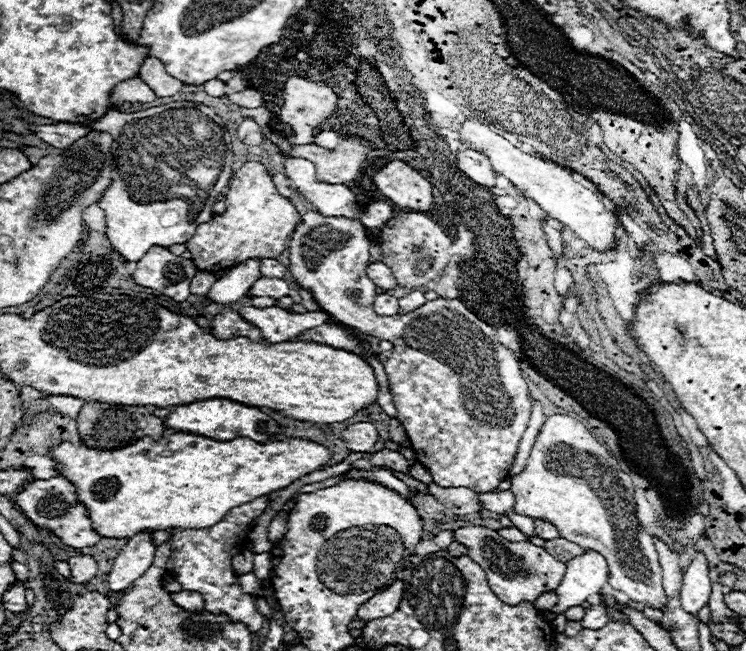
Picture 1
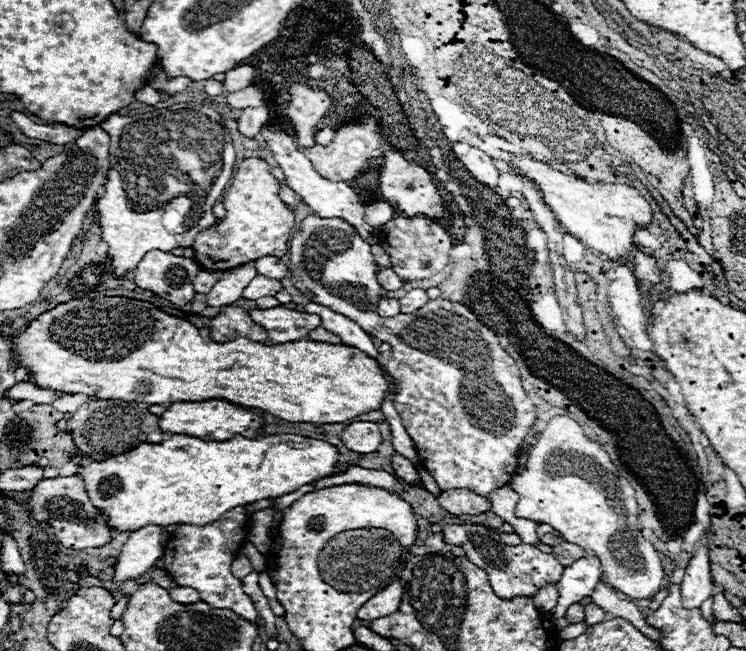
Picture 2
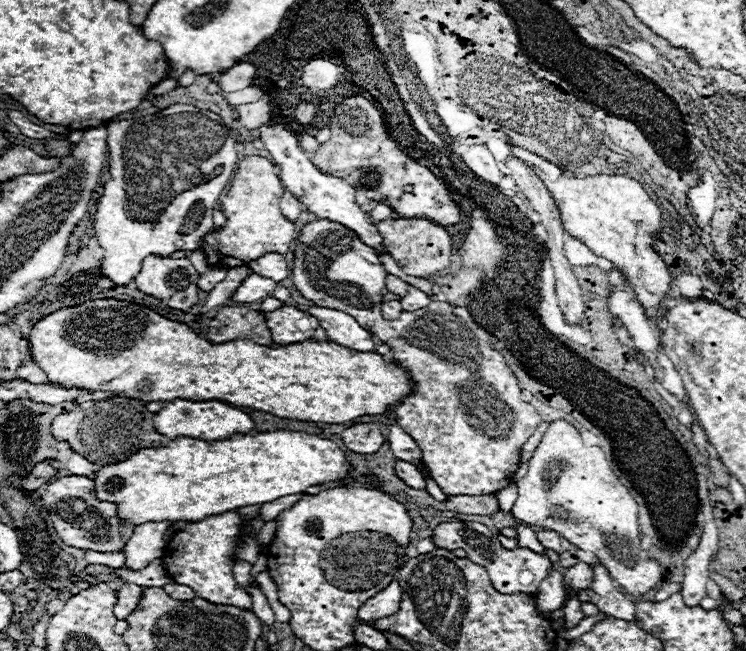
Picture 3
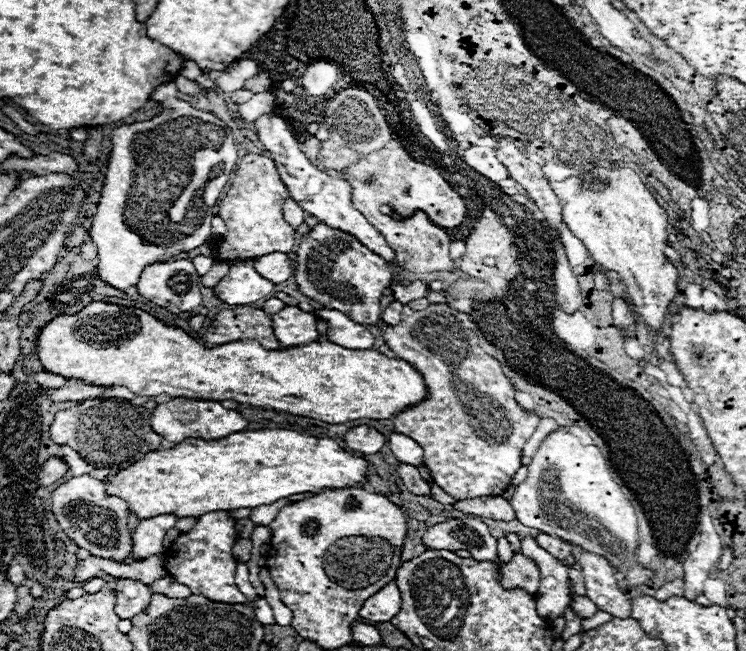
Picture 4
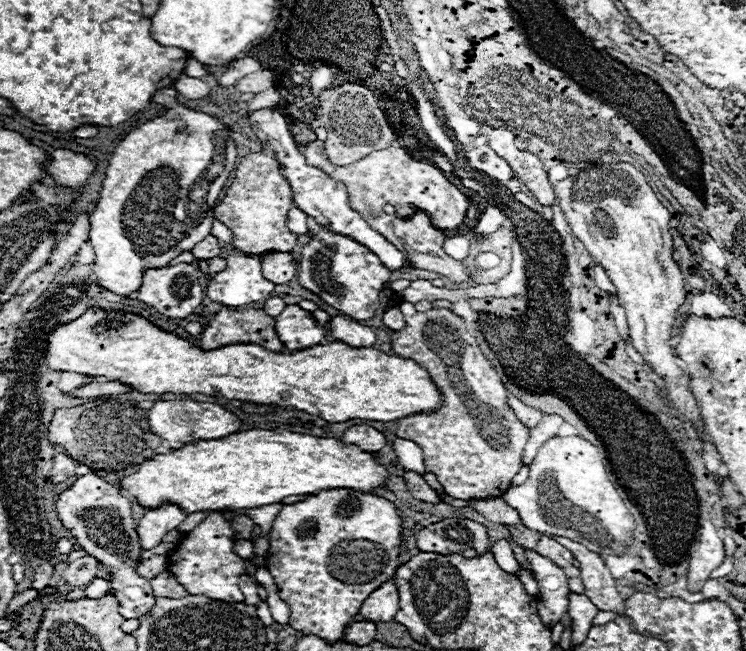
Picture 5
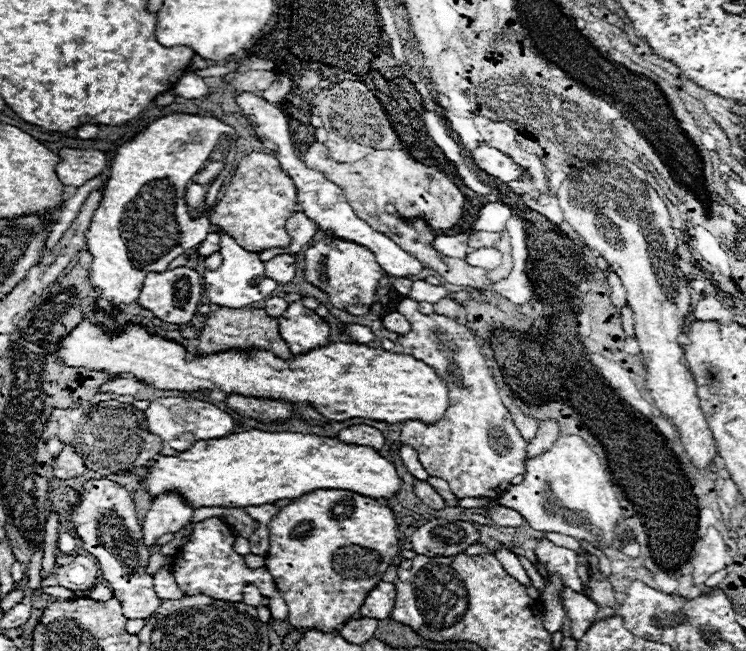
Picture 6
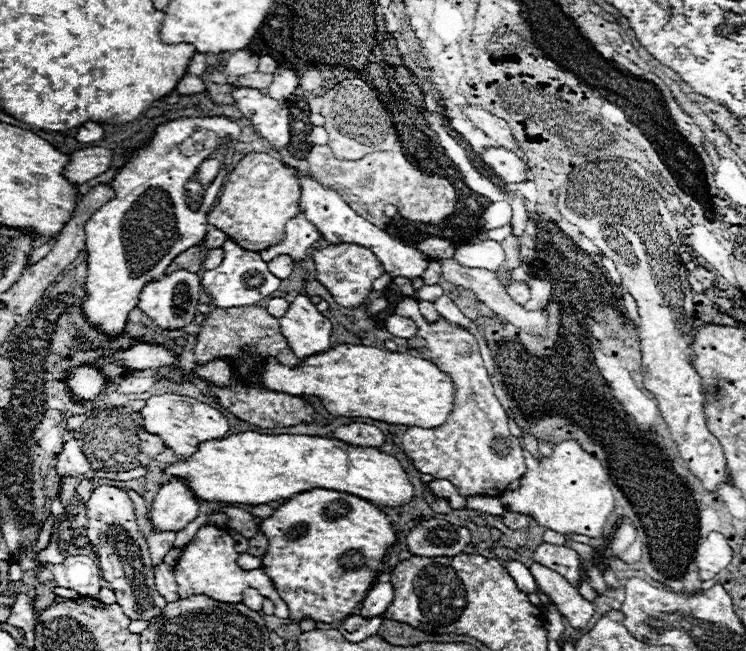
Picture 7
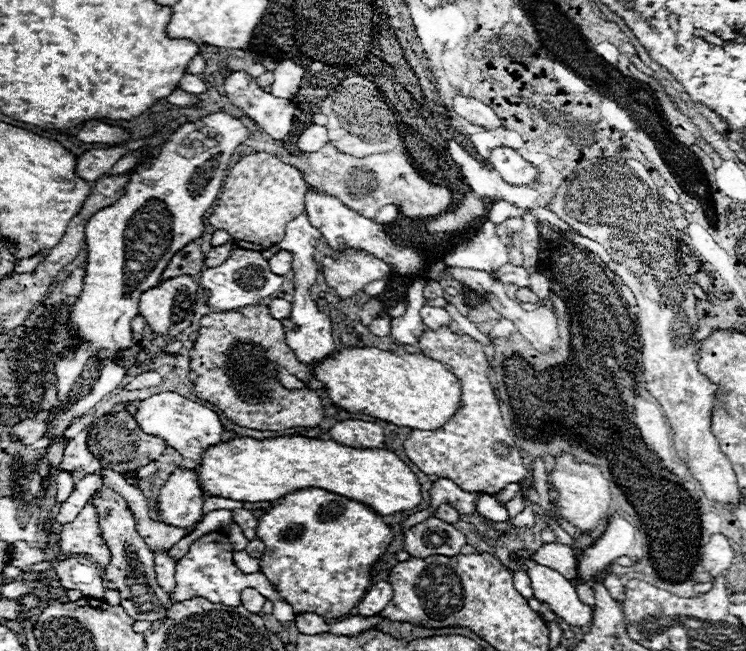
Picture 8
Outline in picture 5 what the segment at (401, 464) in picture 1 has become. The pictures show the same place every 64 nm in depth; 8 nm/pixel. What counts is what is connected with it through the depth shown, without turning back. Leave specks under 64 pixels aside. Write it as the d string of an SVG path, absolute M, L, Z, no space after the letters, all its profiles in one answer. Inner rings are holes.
M408 470L404 474L404 480L406 480L406 486L408 486L408 490L412 492L414 498L418 498L422 502L430 502L430 504L438 504L440 502L440 496L436 494L436 490L432 490L420 474Z

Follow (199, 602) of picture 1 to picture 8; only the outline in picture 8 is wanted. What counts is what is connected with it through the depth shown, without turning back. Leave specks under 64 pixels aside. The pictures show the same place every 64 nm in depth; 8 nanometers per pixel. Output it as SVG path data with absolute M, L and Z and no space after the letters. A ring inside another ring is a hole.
M162 550L162 552L154 552L154 564L156 564L158 584L166 592L172 592L174 586L176 586L176 582L174 582L174 566L176 566L176 560L170 558L168 550Z

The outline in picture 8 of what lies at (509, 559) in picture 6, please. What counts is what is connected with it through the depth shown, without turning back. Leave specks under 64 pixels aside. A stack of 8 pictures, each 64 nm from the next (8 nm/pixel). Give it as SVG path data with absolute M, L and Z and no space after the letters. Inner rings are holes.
M520 570L520 572L514 572L514 586L518 588L518 592L528 600L528 598L532 598L532 588L530 588L530 578L528 578L528 574L524 572L524 570Z

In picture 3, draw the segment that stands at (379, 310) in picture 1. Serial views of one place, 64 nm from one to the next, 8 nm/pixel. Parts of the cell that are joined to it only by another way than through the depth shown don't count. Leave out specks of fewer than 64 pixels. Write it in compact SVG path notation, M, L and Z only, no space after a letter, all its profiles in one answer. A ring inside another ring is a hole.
M398 300L384 302L384 304L382 304L382 316L384 316L386 320L396 320L396 318L400 316L400 312L402 312L402 306L400 306Z

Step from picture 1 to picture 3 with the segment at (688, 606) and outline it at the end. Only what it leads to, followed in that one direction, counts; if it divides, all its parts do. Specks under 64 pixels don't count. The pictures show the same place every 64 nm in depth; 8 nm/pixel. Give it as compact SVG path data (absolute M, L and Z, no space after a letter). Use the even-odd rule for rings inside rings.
M712 518L704 520L700 544L684 562L682 598L688 606L698 606L706 596L706 582L710 580L710 560L718 552L718 528Z

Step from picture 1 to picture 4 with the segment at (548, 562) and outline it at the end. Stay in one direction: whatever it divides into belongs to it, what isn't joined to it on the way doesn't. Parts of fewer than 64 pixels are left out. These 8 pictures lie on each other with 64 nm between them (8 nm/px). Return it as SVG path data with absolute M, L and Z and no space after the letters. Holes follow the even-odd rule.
M454 518L434 524L422 534L422 544L436 550L468 550L476 560L496 562L496 538L492 538L488 526L476 518ZM514 554L514 558L508 566L500 566L500 572L502 572L504 588L518 586L530 594L534 594L534 590L538 590L538 584L540 584L538 566L532 560L528 560L524 554Z

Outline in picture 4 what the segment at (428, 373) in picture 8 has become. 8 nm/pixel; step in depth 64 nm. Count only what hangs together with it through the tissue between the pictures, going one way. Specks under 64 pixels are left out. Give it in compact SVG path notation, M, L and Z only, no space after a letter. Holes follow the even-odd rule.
M92 302L74 316L58 316L48 322L38 336L38 356L48 372L60 374L68 380L86 380L98 386L124 386L132 394L146 398L160 394L172 396L174 400L158 404L150 416L152 430L172 444L186 438L220 440L232 432L242 432L248 422L238 412L226 410L220 404L222 400L236 400L238 404L260 406L264 410L308 416L328 424L344 424L358 418L390 420L398 412L404 412L428 398L426 382L412 364L400 358L388 358L378 350L350 350L328 340L286 350L266 350L256 340L236 340L206 348L180 328L166 326L142 310L104 302Z

